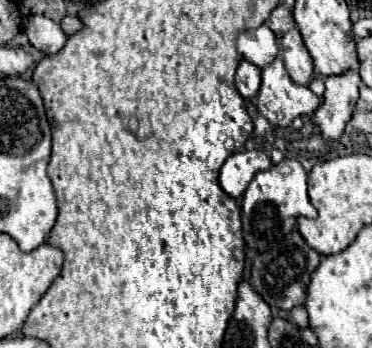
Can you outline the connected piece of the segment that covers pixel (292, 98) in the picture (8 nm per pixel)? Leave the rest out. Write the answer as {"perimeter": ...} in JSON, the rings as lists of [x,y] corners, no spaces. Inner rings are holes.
{"perimeter":[[[276,59],[262,69],[262,85],[254,103],[270,123],[288,127],[292,119],[314,113],[320,99],[308,87],[292,83],[284,63]]]}

